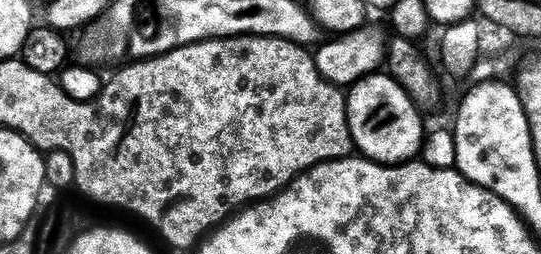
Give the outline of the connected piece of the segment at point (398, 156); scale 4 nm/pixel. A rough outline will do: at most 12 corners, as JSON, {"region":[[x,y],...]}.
{"region":[[392,76],[348,89],[353,147],[392,166],[422,155],[422,113]]}

